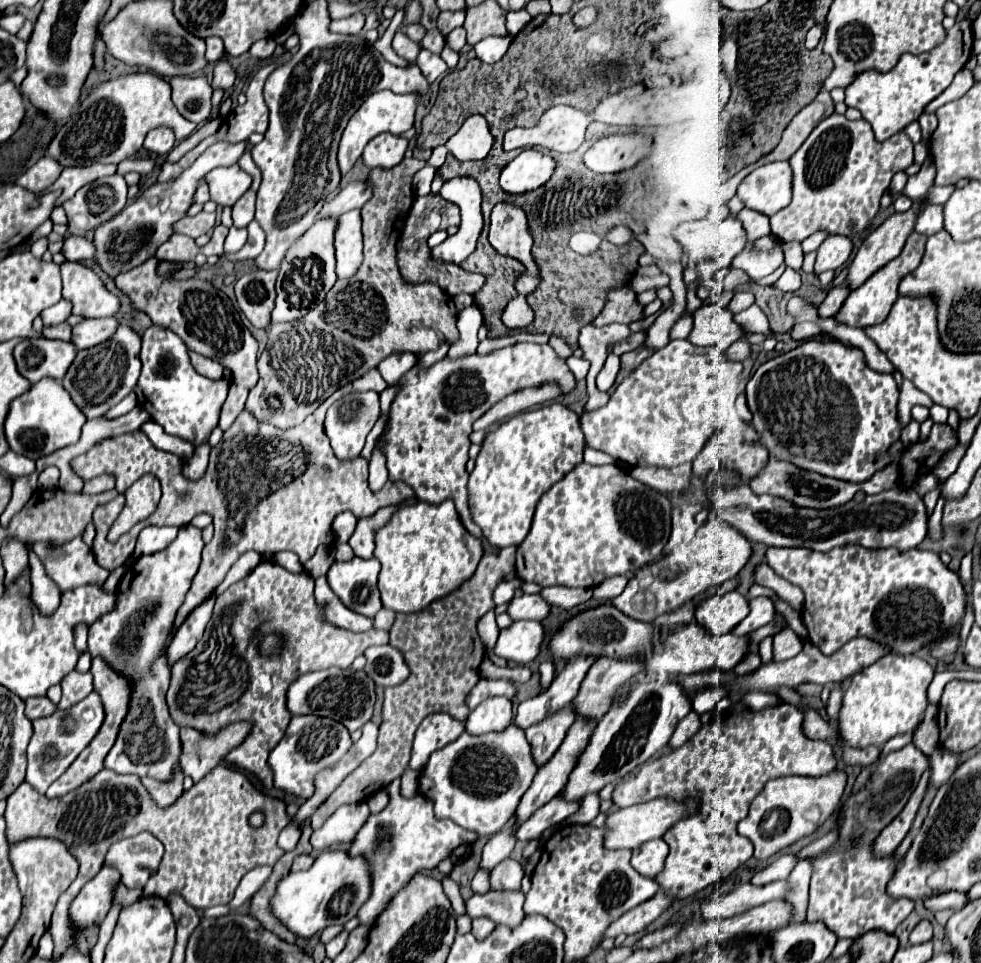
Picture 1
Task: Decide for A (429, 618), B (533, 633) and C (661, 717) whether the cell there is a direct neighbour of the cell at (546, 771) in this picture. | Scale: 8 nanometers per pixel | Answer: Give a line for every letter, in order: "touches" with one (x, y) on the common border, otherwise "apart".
A: apart
B: apart
C: touches (576, 759)

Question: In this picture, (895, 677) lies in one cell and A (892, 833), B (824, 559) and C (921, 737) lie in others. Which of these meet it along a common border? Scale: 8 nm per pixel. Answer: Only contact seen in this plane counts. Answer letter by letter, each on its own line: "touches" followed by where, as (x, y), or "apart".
A: apart
B: touches (901, 654)
C: touches (921, 718)

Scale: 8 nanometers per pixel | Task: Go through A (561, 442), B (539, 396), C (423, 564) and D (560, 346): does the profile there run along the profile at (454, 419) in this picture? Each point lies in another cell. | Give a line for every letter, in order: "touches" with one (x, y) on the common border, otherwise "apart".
A: touches (470, 511)
B: touches (516, 391)
C: touches (457, 515)
D: touches (556, 353)

